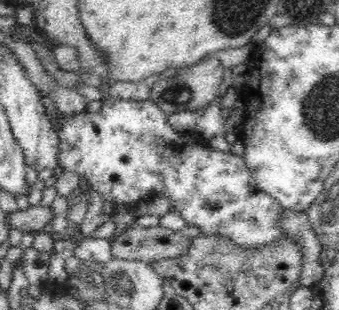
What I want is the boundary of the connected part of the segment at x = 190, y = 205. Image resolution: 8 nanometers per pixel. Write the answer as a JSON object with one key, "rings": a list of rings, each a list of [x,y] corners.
{"rings":[[[104,96],[99,112],[83,111],[65,116],[63,122],[54,124],[59,137],[59,169],[75,172],[89,184],[90,190],[98,192],[107,202],[139,204],[148,196],[166,196],[171,202],[171,211],[179,213],[189,227],[197,227],[203,236],[229,237],[241,248],[263,248],[269,242],[286,238],[281,231],[282,211],[279,201],[259,189],[251,170],[241,156],[231,152],[214,150],[205,146],[196,132],[179,132],[167,121],[167,114],[151,100],[114,99]]]}

